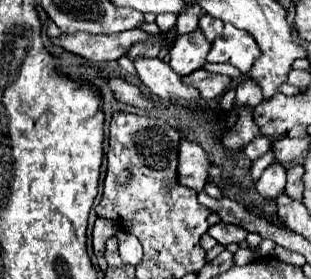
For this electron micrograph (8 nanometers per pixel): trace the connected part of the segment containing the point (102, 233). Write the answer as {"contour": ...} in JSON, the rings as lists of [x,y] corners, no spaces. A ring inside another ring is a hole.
{"contour":[[[97,219],[95,221],[95,227],[93,227],[93,253],[97,257],[103,255],[103,247],[105,247],[105,241],[115,235],[119,231],[119,225],[115,221],[109,221],[109,219]]]}

